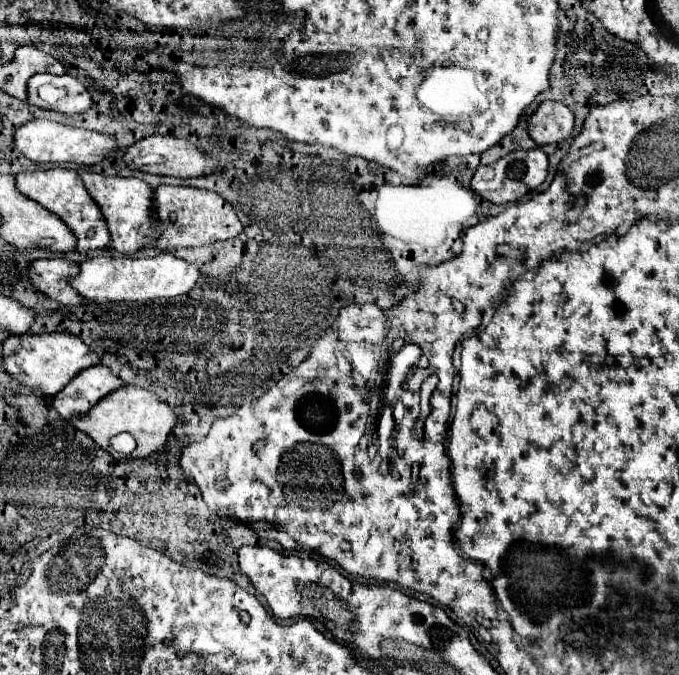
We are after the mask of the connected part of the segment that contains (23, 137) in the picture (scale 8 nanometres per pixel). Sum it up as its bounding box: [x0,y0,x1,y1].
[14,120,118,164]

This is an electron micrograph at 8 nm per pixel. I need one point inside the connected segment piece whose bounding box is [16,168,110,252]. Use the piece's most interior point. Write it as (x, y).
(58, 190)

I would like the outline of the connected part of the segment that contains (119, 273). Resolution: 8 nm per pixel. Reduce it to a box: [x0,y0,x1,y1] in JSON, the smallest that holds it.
[70,252,200,304]

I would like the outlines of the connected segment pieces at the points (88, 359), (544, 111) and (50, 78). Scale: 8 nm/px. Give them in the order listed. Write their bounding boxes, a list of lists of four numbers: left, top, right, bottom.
[[2,334,98,396],[528,100,574,146],[28,74,92,114]]

